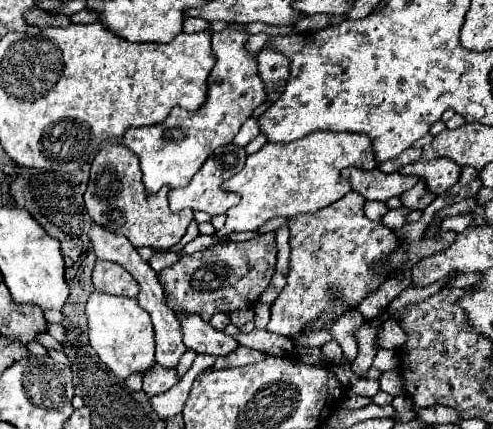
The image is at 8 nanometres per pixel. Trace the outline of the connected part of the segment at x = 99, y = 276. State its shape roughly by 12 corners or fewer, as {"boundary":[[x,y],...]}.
{"boundary":[[95,262],[93,284],[101,292],[131,296],[137,282],[119,264]]}

